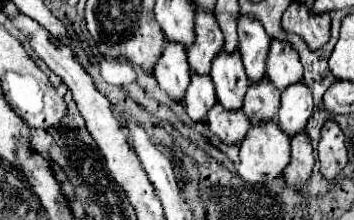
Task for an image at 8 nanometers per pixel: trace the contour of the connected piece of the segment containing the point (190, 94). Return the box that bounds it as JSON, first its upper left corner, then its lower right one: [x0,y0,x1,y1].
[184,72,216,122]

